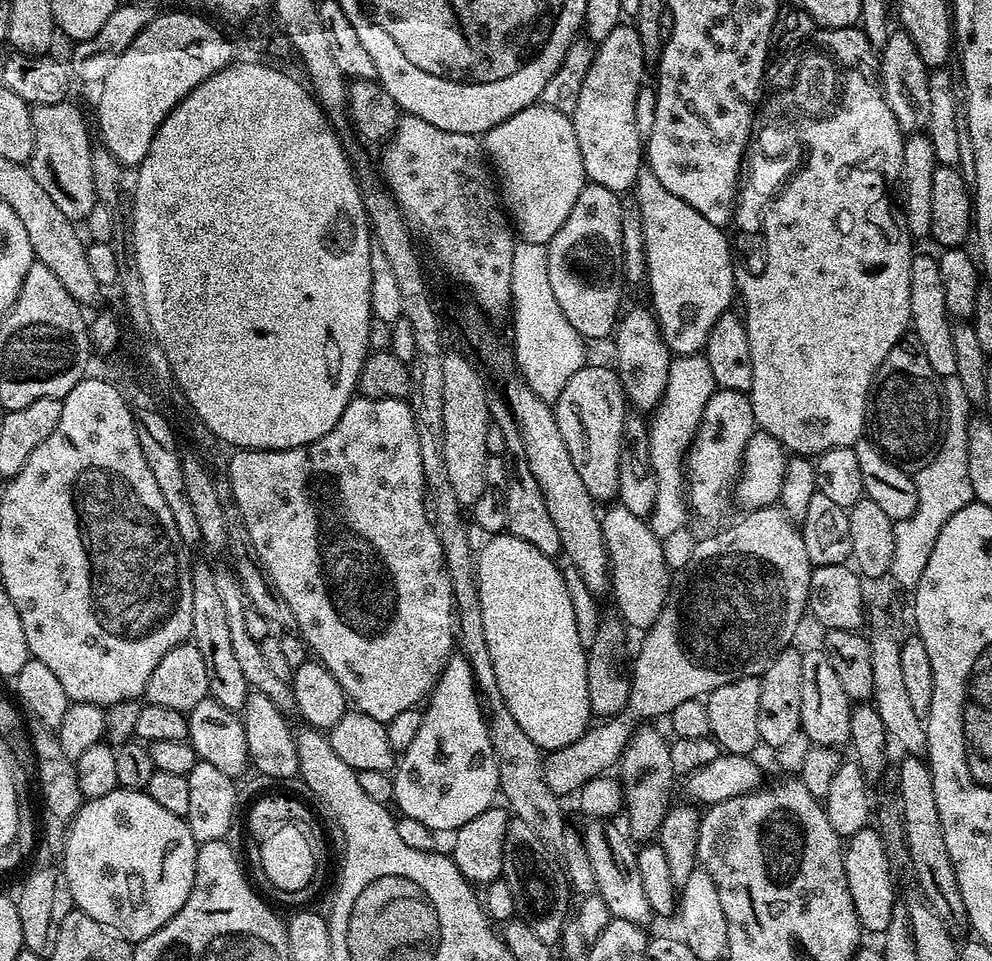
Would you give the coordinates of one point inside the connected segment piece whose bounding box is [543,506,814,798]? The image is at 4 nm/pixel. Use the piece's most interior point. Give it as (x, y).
(747, 587)

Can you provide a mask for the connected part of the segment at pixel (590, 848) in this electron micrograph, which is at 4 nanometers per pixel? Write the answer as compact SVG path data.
M592 818L582 828L584 849L590 858L596 879L596 892L606 902L612 917L626 922L647 925L648 919L653 919L654 913L650 902L646 900L646 889L642 886L642 874L638 872L637 849L633 841L626 835L625 829L616 822L604 818Z

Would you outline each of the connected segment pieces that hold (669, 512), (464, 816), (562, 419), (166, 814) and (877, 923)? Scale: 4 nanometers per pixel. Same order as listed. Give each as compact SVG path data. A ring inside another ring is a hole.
M702 354L695 356L673 355L668 362L666 390L650 416L648 449L650 466L658 478L658 498L654 498L654 510L647 517L648 527L658 537L665 537L684 528L690 520L690 505L686 495L686 457L696 441L696 431L702 422L702 410L706 402L718 391L714 374Z
M453 654L448 657L442 674L432 687L427 704L428 709L424 708L422 712L418 734L409 748L402 752L395 765L392 798L395 807L400 807L400 816L409 816L417 822L422 822L422 826L426 826L431 832L452 834L466 822L470 822L470 818L478 818L482 810L493 807L495 800L492 799L495 796L497 798L500 792L498 762L488 733L489 721L478 695L475 676L462 655Z
M585 363L584 367L578 370L578 374L574 374L570 382L562 386L562 394L558 394L554 402L554 411L558 430L562 430L562 442L566 442L566 450L570 450L570 459L574 461L574 467L586 485L586 490L590 490L592 499L597 502L615 501L618 497L618 458L624 445L626 415L626 397L619 372L609 365L607 368L604 364Z
M119 787L102 798L83 801L68 827L62 871L70 886L73 905L79 911L119 932L125 940L139 942L182 910L194 886L197 847L185 817L170 814L170 810L158 806L147 791L131 792L129 788Z
M869 826L858 830L858 834L847 837L844 848L844 869L846 870L846 886L850 886L850 898L854 898L854 910L858 914L858 922L865 933L883 934L890 923L898 895L896 884L892 881L894 869L888 861L886 846L882 842L879 831Z

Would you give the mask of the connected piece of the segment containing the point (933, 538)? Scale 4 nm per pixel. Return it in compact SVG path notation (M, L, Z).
M956 375L943 381L944 394L944 431L934 458L922 470L914 474L918 506L914 514L905 520L894 523L894 562L890 579L897 589L915 590L918 578L926 570L926 562L930 558L930 550L934 550L934 542L938 542L938 534L942 534L942 526L962 510L962 506L973 503L970 490L970 473L966 466L966 446L968 445L968 422L970 419L970 401L966 398L966 390L962 390L962 382Z

